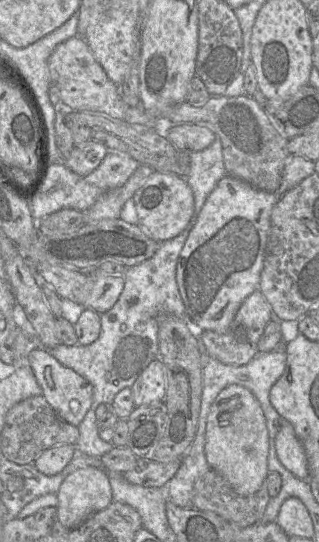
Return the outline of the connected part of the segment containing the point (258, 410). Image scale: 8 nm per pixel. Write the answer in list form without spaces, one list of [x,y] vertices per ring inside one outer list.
[[[232,384],[214,400],[206,422],[205,456],[211,469],[221,474],[235,493],[254,495],[266,480],[269,437],[262,408],[245,387]]]

